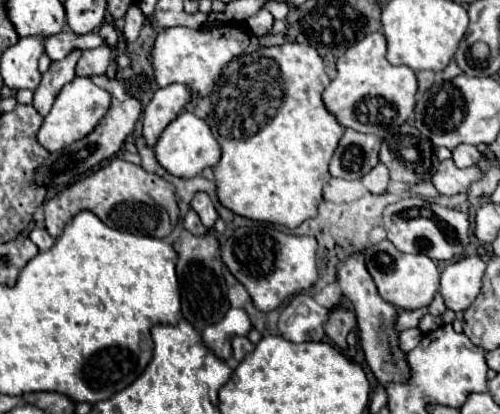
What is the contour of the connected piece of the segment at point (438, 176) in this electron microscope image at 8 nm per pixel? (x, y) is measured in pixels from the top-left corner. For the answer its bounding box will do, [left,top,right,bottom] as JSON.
[432,160,482,196]

